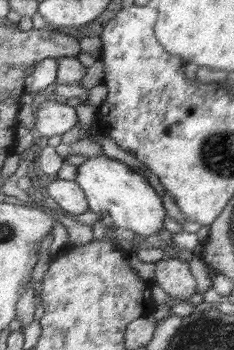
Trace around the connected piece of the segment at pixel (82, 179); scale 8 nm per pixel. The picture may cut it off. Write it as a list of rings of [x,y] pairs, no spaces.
[[[106,155],[89,157],[77,166],[75,181],[85,192],[90,210],[102,215],[110,225],[132,230],[144,237],[161,232],[160,228],[164,230],[167,215],[162,200],[154,188],[134,172],[134,168],[122,164],[122,161]]]

